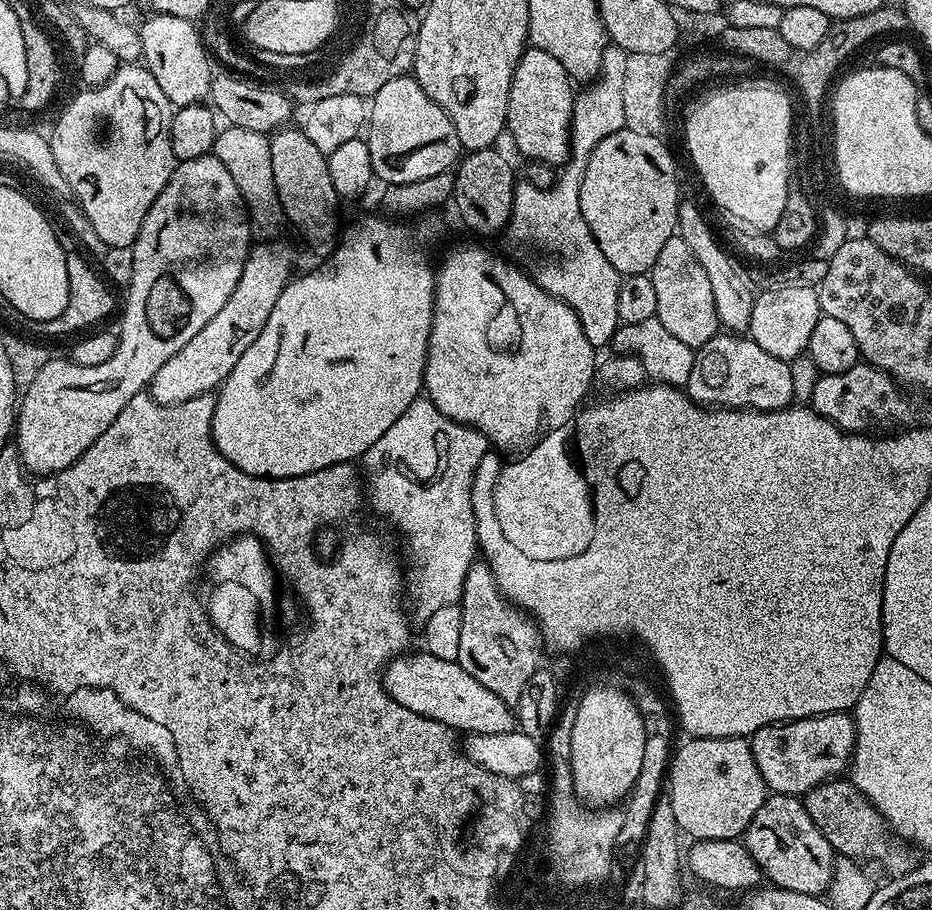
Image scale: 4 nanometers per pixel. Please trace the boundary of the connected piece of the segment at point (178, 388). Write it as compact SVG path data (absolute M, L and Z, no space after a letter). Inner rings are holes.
M257 243L251 249L246 266L242 270L242 278L238 286L234 286L234 294L226 298L226 306L154 374L150 385L150 395L159 404L181 404L190 398L207 396L215 393L224 379L234 370L238 358L246 354L246 350L254 343L254 338L262 334L262 326L266 326L266 318L270 318L270 310L274 310L274 302L278 302L278 294L293 279L292 252L280 244Z

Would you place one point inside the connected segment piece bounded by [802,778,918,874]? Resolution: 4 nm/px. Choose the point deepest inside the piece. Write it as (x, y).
(847, 820)

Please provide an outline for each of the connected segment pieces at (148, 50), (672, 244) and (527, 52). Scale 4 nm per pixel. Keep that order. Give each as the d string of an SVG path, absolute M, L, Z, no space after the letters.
M152 14L147 19L138 28L143 48L142 60L158 86L162 86L162 94L166 94L176 108L205 103L212 90L214 64L204 46L199 27L193 21L173 16Z
M674 234L662 246L658 258L654 262L651 273L654 291L658 294L658 310L656 318L660 319L670 334L684 342L686 346L697 349L721 331L718 310L714 306L714 290L710 287L710 278L706 278L706 270L698 266L698 258L690 254L690 246L679 234Z
M525 47L516 64L514 78L510 82L507 135L512 135L516 148L525 156L525 161L567 165L572 150L572 106L574 81L566 66L546 54L546 50Z

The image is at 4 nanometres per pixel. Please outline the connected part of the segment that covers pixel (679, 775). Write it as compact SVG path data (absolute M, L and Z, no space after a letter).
M739 736L685 741L675 749L666 773L666 790L681 833L692 836L693 841L740 840L766 798L766 785L754 762L751 743Z

